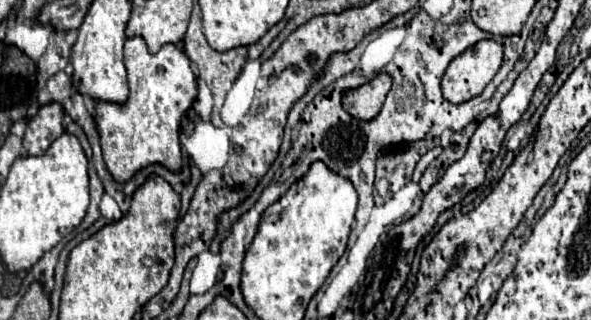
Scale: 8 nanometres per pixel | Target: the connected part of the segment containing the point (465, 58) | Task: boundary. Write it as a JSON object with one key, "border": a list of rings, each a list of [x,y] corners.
{"border":[[[483,39],[465,49],[449,63],[441,79],[441,93],[451,103],[463,103],[479,95],[503,63],[503,47],[493,39]]]}

